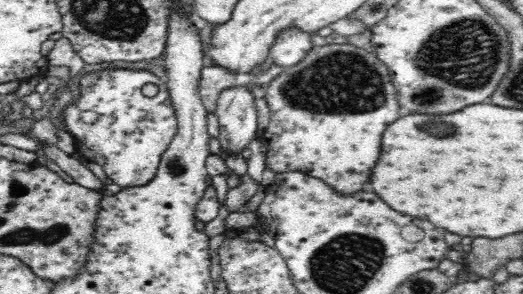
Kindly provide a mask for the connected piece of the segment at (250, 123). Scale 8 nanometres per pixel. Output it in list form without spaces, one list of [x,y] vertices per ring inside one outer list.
[[[245,86],[225,89],[215,111],[219,121],[219,143],[230,155],[240,155],[257,133],[255,97]]]

